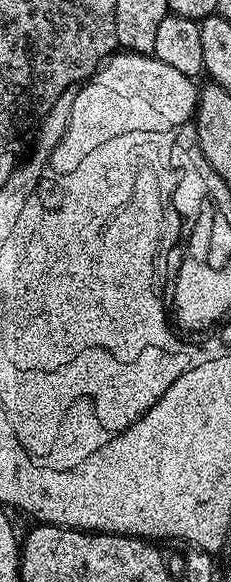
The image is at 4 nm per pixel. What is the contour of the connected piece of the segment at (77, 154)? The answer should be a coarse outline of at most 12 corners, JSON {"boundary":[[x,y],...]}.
{"boundary":[[116,51],[72,99],[52,174],[131,131],[195,116],[192,78]]}

